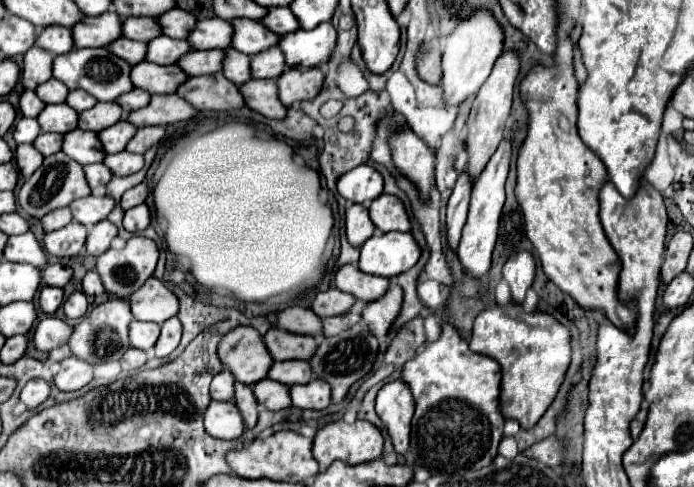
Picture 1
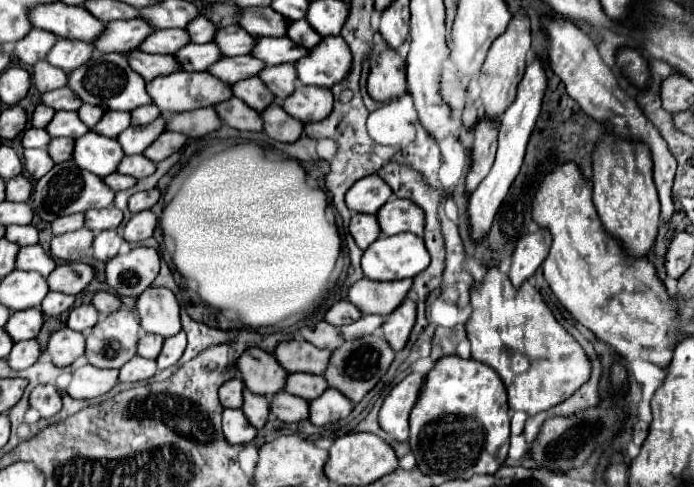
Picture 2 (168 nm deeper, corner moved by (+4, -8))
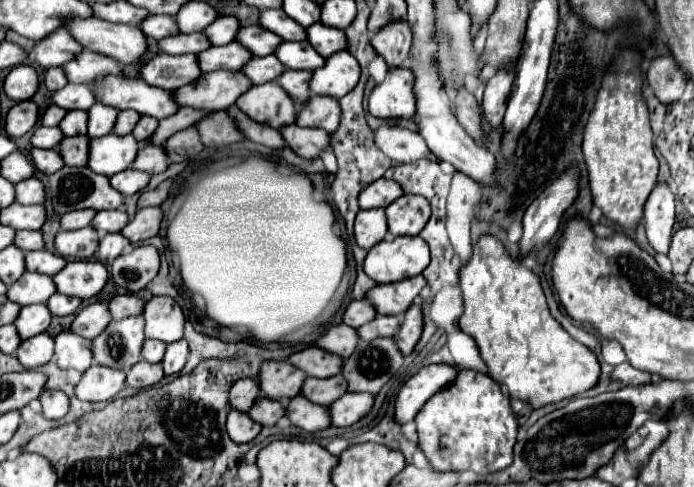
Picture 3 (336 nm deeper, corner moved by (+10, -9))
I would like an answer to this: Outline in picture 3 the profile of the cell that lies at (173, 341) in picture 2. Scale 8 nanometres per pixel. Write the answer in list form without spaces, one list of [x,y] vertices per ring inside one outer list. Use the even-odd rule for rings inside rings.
[[[184,339],[168,345],[166,349],[166,355],[164,355],[164,373],[166,375],[176,375],[182,371],[184,363],[186,363],[186,357],[188,357],[188,343]]]

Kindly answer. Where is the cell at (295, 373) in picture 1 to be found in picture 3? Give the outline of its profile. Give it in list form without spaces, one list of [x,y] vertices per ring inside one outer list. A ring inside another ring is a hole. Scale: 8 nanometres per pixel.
[[[342,375],[328,377],[328,379],[308,377],[302,387],[304,397],[308,397],[312,403],[326,405],[326,407],[332,405],[336,399],[340,399],[340,395],[344,395],[346,391],[348,391],[348,383],[344,383]]]

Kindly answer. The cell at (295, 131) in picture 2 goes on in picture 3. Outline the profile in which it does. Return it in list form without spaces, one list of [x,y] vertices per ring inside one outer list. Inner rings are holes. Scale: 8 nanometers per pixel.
[[[298,125],[282,127],[282,137],[288,141],[290,149],[304,159],[316,159],[330,147],[330,135],[320,129],[306,129]]]

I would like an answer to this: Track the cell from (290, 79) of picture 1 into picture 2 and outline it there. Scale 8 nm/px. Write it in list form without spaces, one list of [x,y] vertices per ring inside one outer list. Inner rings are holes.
[[[298,86],[294,94],[284,100],[282,108],[300,122],[318,122],[332,112],[332,102],[334,98],[330,88]]]

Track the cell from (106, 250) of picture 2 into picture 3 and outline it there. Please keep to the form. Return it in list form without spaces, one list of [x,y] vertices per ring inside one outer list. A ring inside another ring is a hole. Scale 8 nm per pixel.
[[[108,233],[100,239],[100,247],[96,251],[96,259],[102,263],[112,263],[118,255],[122,255],[130,247],[130,241],[122,233]]]

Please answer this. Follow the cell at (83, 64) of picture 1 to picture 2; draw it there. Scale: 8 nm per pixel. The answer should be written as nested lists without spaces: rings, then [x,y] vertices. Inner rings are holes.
[[[94,54],[90,62],[68,74],[66,86],[74,90],[82,102],[100,106],[104,110],[132,110],[136,106],[152,104],[150,96],[146,94],[146,80],[128,66],[122,54]]]

